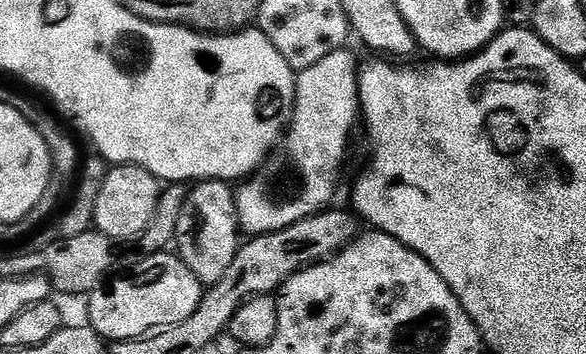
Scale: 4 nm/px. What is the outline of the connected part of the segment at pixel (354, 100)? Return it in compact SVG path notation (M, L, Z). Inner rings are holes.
M343 49L328 53L328 57L316 61L312 69L297 72L294 117L281 140L280 150L267 158L261 170L249 176L236 191L238 226L247 236L288 229L296 225L296 221L304 221L333 204L330 202L350 147L350 134L354 131L354 122L357 124L360 119L359 70L357 57L350 49Z

